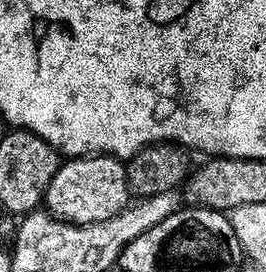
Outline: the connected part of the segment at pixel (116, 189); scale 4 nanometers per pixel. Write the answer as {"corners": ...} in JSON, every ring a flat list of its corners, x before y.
{"corners":[[87,153,59,162,46,189,44,203,55,216,67,221,99,223,102,219,120,213,131,199,125,162,119,156,109,153]]}

